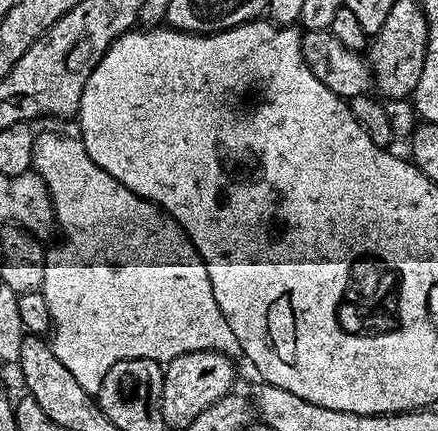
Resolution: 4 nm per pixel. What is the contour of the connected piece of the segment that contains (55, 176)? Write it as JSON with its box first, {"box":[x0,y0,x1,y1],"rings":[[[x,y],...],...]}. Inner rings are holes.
{"box":[32,130,241,396],"rings":[[[52,130],[46,131],[45,134],[37,133],[34,140],[32,170],[46,184],[46,188],[50,192],[52,207],[56,213],[56,226],[64,233],[64,238],[68,241],[61,250],[56,250],[53,254],[51,251],[50,257],[44,263],[42,293],[48,309],[50,345],[54,356],[58,356],[58,360],[62,360],[62,364],[66,364],[68,371],[74,375],[74,380],[78,380],[78,384],[82,384],[82,388],[86,388],[86,392],[95,396],[102,388],[102,380],[106,376],[106,372],[110,372],[110,368],[114,368],[114,364],[122,360],[145,358],[166,364],[186,352],[206,352],[207,350],[224,354],[233,360],[241,357],[238,336],[234,336],[234,332],[230,332],[230,324],[226,324],[226,316],[222,316],[222,312],[218,308],[218,300],[214,300],[214,288],[210,284],[206,264],[201,260],[200,254],[194,248],[194,244],[189,240],[187,234],[184,233],[184,229],[169,214],[165,214],[157,203],[149,202],[147,198],[130,192],[130,188],[126,188],[118,180],[114,180],[114,176],[110,176],[110,172],[98,168],[98,164],[94,164],[94,160],[90,160],[83,141],[76,136],[71,138],[68,134],[55,134]]]}

